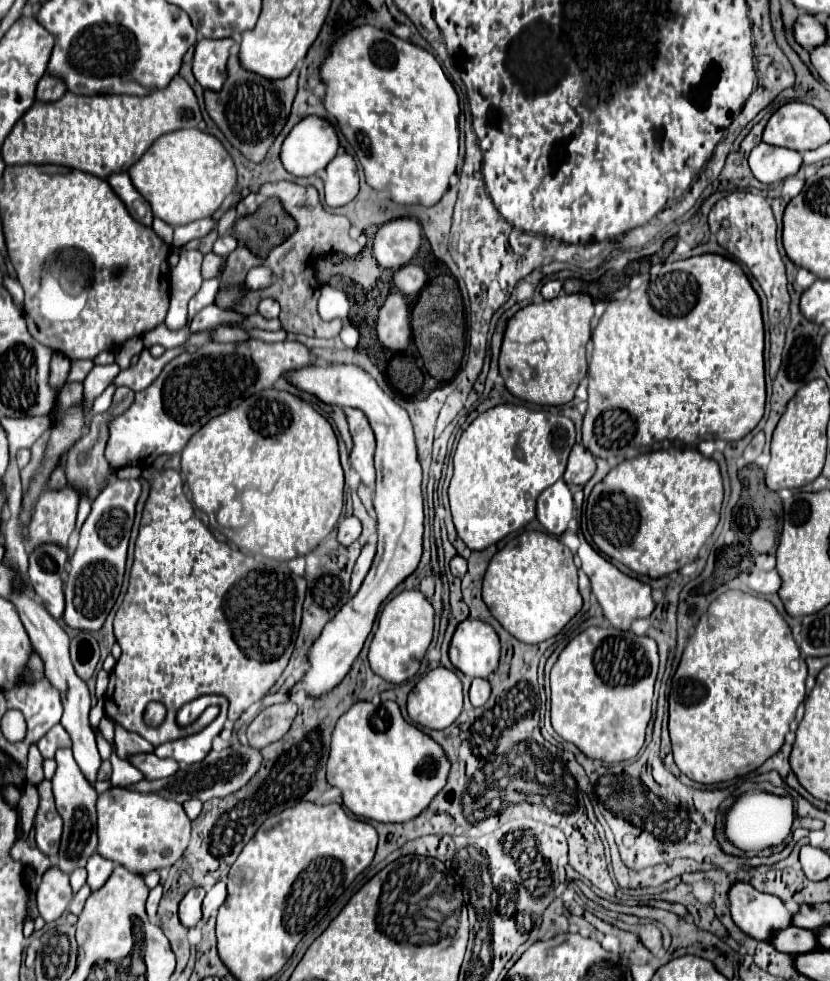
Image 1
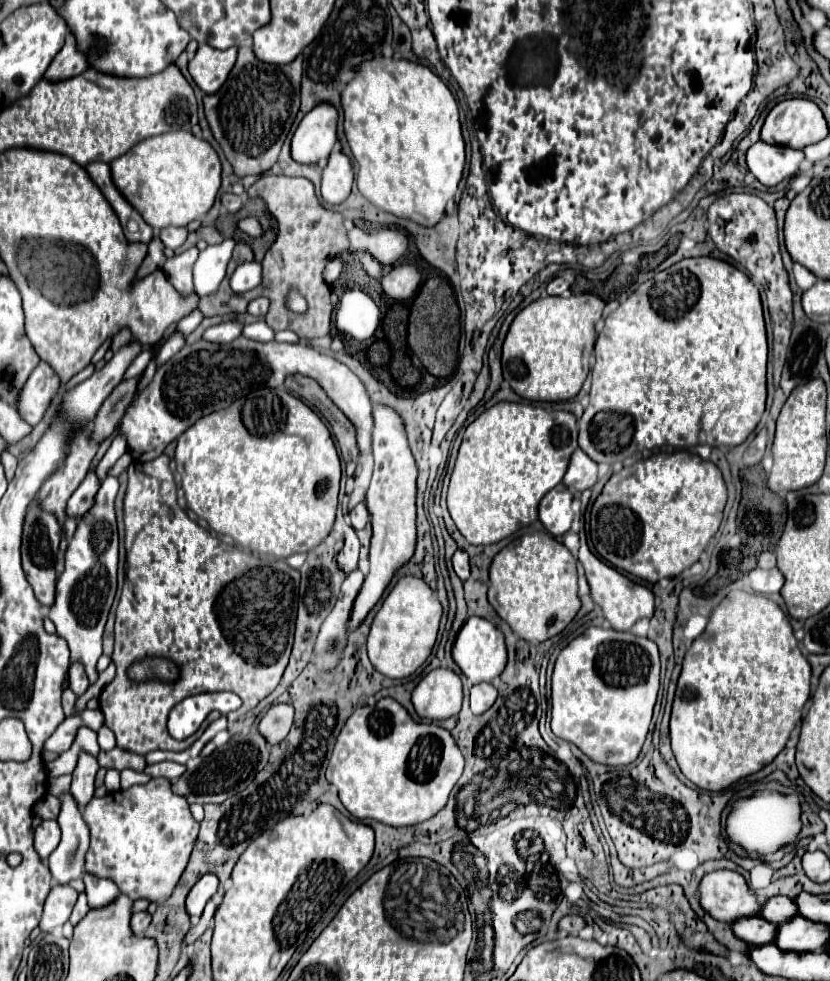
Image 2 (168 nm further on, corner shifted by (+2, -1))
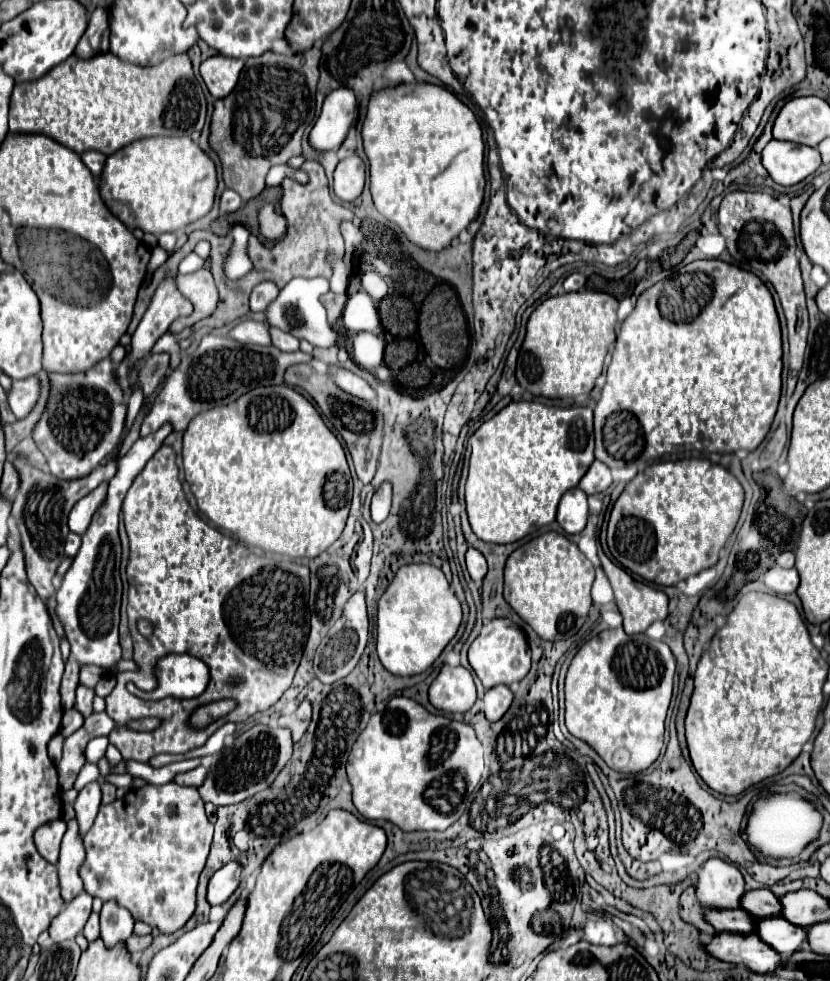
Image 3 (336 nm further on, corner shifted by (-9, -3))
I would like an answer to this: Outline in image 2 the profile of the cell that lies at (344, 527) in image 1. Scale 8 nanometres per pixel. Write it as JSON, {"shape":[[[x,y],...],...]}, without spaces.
{"shape":[[[365,503],[357,505],[357,507],[355,507],[355,509],[349,513],[349,519],[351,519],[351,525],[353,525],[353,529],[355,529],[355,531],[357,531],[357,529],[363,529],[363,527],[367,525],[367,521],[369,521]]]}

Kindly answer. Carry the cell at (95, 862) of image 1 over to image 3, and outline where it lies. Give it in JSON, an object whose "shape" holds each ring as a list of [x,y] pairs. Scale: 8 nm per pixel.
{"shape":[[[114,901],[104,903],[100,911],[100,931],[102,931],[102,941],[108,949],[112,949],[118,943],[126,943],[126,939],[132,935],[134,919],[132,915],[118,907]]]}

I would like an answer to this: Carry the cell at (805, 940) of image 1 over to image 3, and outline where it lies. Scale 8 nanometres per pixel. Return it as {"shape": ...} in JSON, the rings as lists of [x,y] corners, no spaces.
{"shape":[[[706,909],[706,919],[712,923],[716,931],[728,931],[728,933],[752,933],[754,931],[754,919],[742,911],[742,909]]]}

